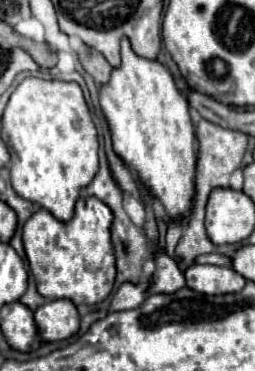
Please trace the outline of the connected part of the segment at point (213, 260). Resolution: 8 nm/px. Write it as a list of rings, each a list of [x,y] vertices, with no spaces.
[[[211,253],[207,255],[201,255],[197,257],[194,261],[197,264],[213,264],[219,266],[228,266],[231,265],[231,259],[226,255]]]

